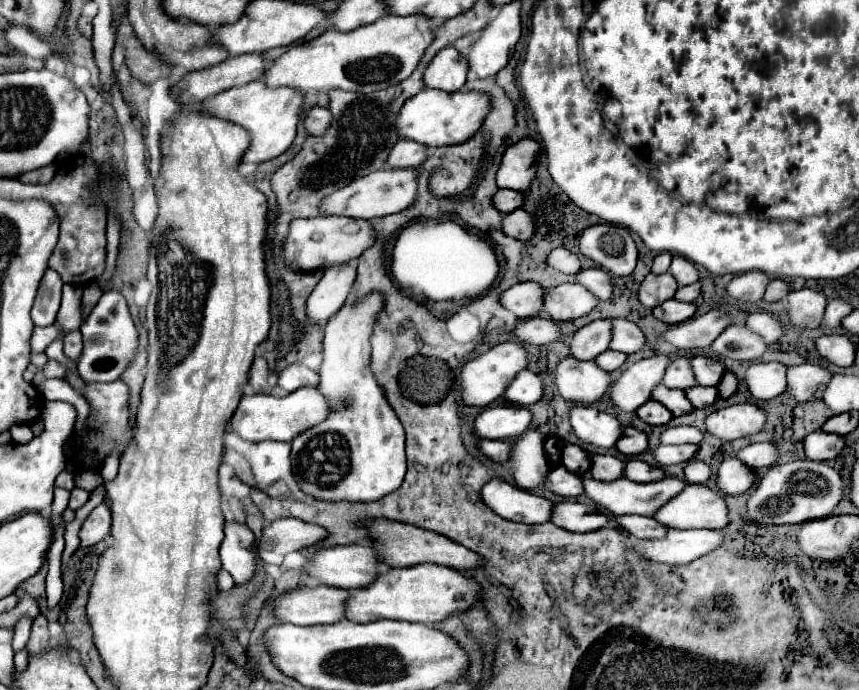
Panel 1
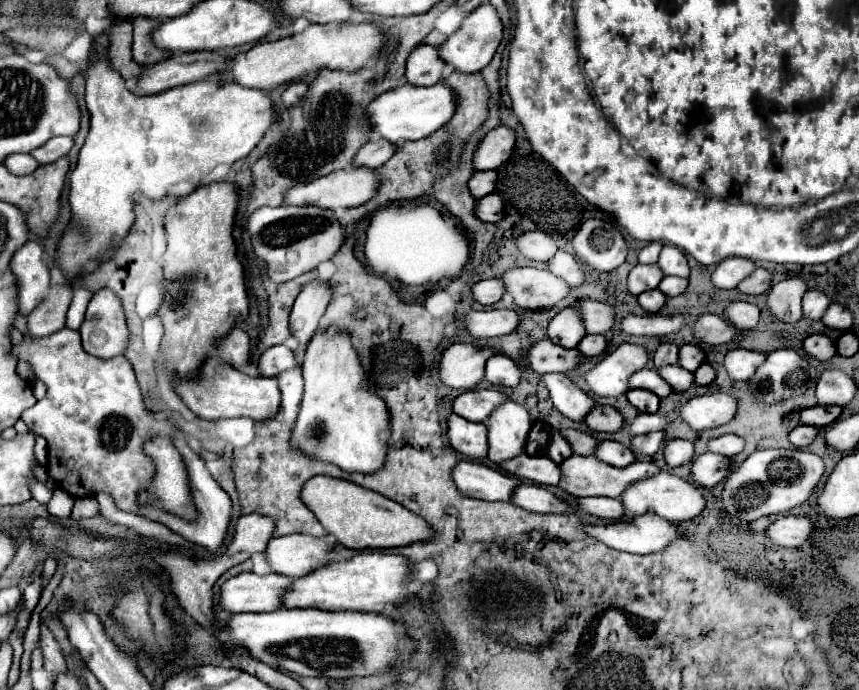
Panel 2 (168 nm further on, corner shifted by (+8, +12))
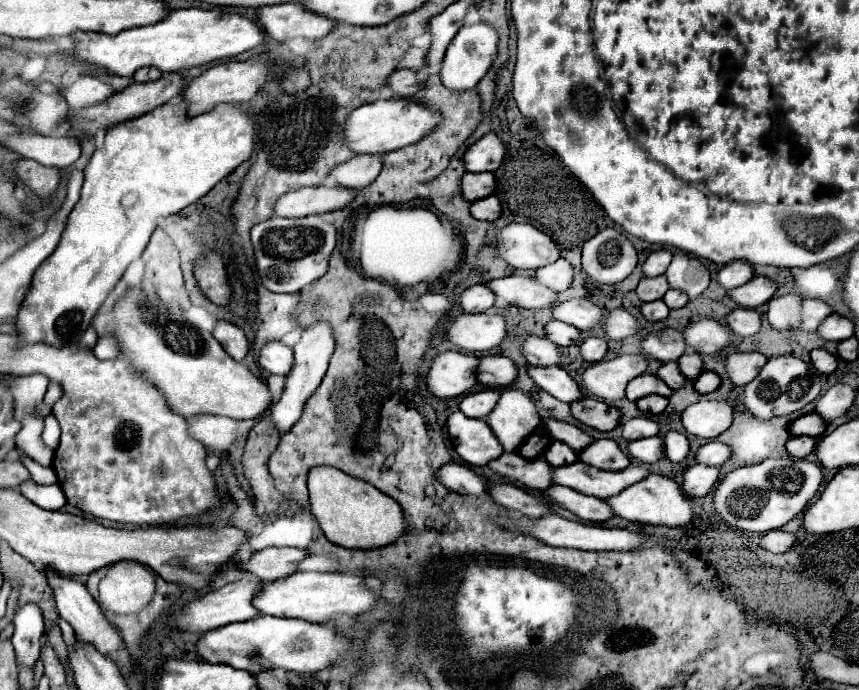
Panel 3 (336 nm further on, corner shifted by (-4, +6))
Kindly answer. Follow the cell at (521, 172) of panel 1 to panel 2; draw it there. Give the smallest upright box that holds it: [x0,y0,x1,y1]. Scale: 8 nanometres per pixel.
[474,125,516,171]

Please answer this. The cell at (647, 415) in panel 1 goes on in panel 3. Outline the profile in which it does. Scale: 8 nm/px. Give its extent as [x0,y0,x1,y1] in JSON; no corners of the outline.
[636,395,668,415]

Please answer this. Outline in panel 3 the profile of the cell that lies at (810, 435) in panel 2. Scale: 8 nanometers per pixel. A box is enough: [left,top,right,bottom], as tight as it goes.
[786,437,814,459]

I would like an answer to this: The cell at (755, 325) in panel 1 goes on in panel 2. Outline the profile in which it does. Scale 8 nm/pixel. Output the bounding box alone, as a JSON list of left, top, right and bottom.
[724,301,760,331]

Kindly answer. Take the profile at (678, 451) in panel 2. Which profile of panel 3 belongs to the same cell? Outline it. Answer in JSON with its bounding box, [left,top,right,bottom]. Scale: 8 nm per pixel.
[664,431,688,463]

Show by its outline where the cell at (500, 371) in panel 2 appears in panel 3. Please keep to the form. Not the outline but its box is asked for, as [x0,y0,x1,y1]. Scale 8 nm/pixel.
[476,355,516,387]

